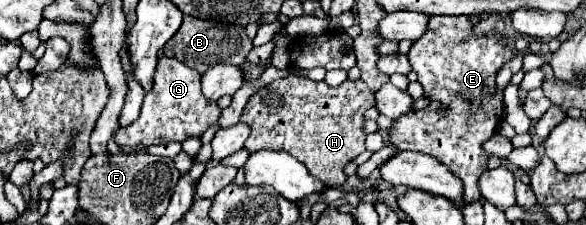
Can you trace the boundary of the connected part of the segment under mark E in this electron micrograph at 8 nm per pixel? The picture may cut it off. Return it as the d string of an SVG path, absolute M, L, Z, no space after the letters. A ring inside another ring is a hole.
M429 17L427 31L421 39L413 41L413 47L409 51L409 63L417 73L417 81L423 85L423 95L429 99L429 105L421 111L413 111L409 115L399 117L393 121L389 129L389 141L397 149L411 149L421 151L427 155L433 155L439 159L447 169L457 175L463 181L463 205L475 203L481 199L477 179L487 169L487 159L483 143L495 135L495 131L501 125L501 119L505 117L505 101L503 101L503 89L497 87L495 77L499 69L511 61L513 51L507 47L505 39L499 35L473 35L473 21L471 17Z

